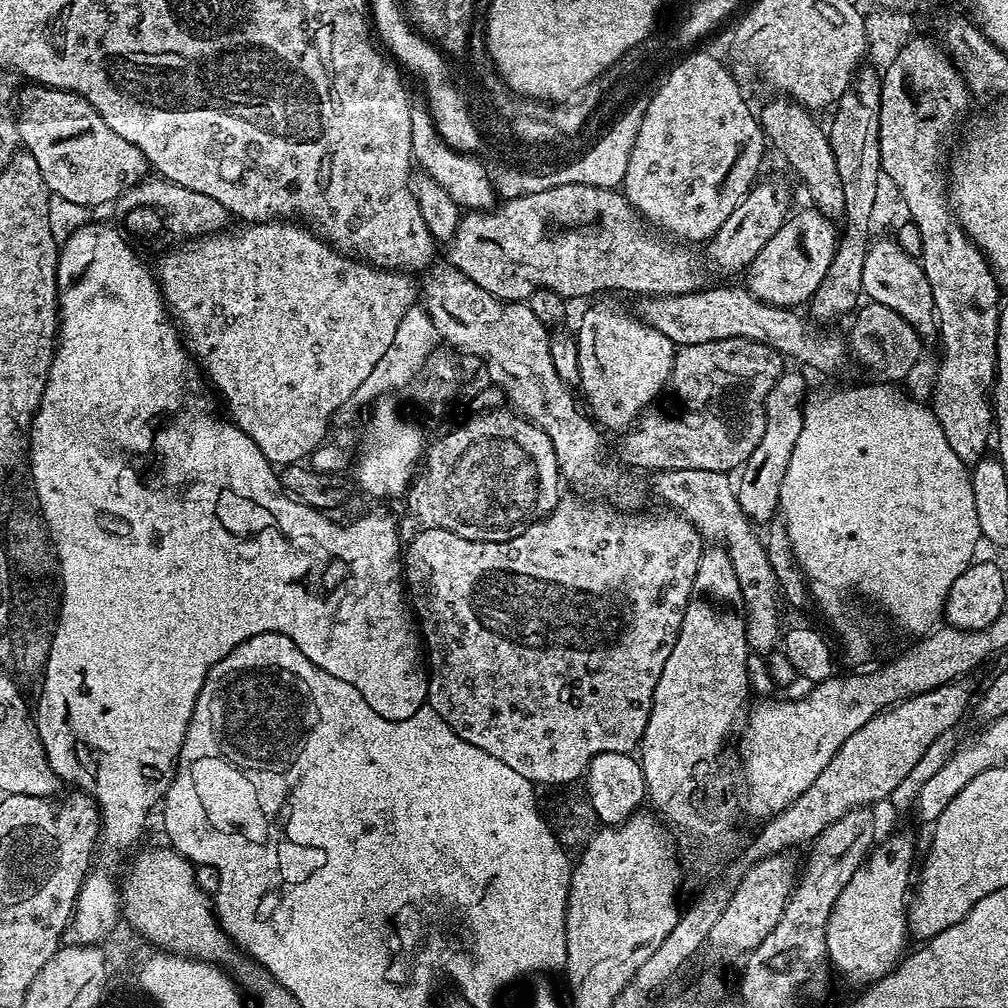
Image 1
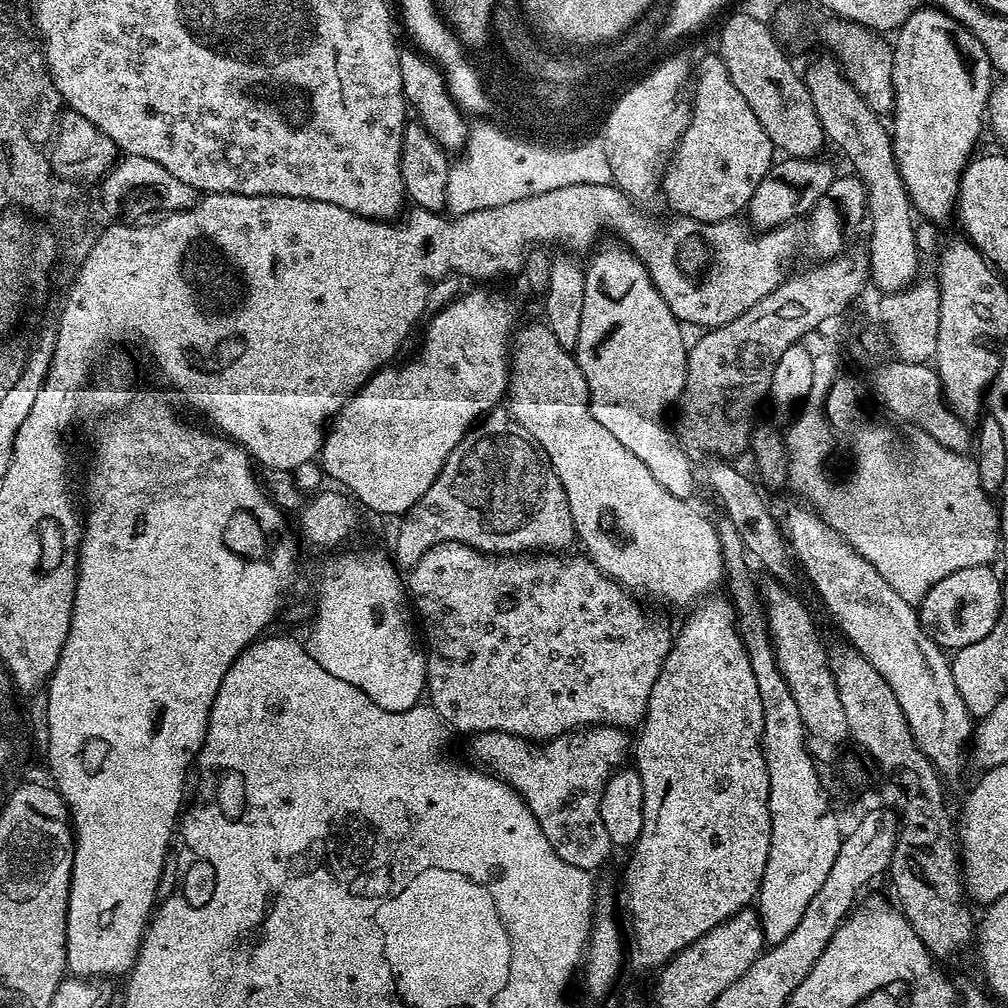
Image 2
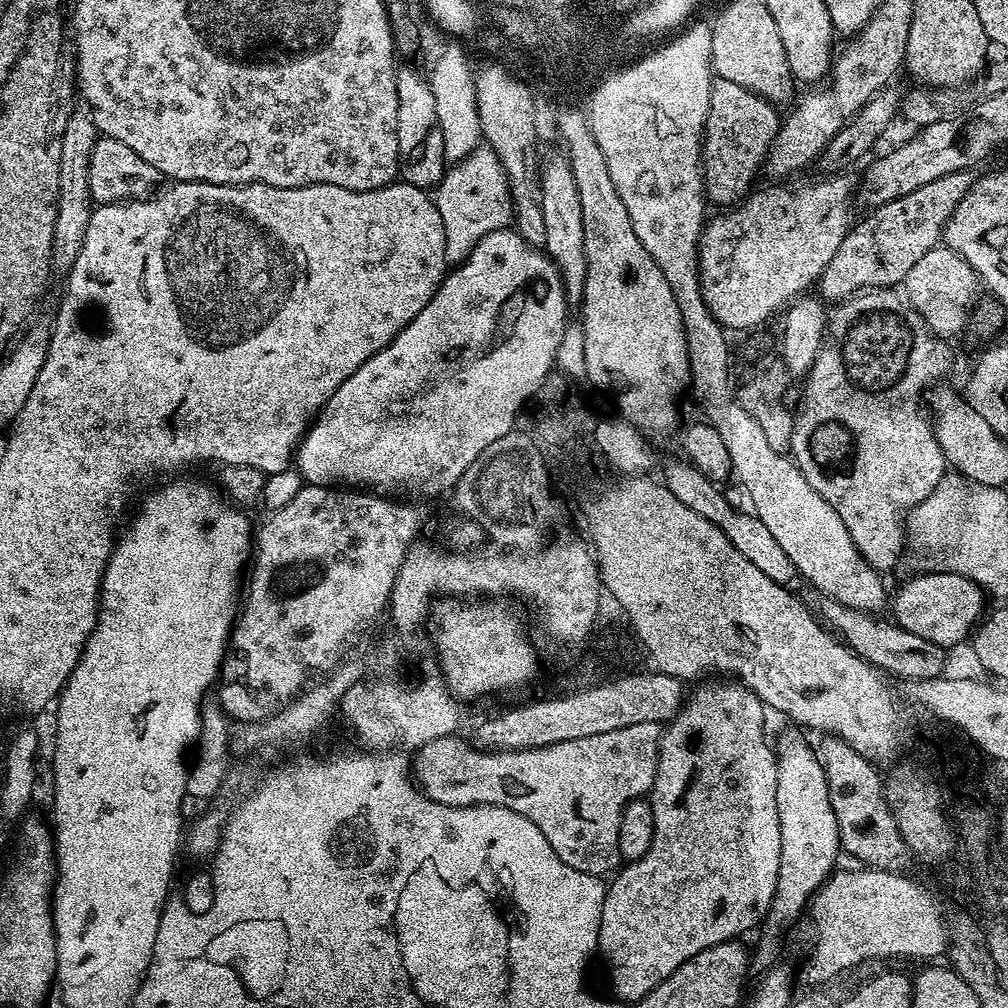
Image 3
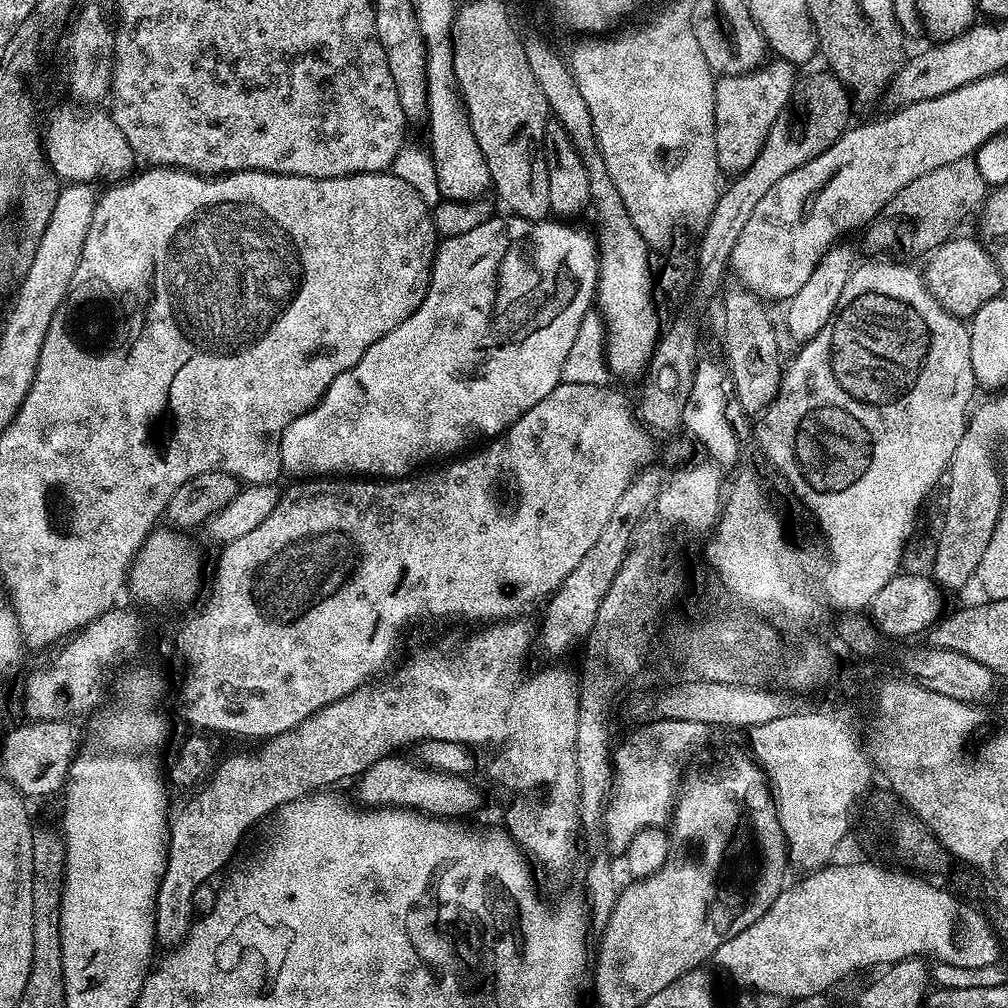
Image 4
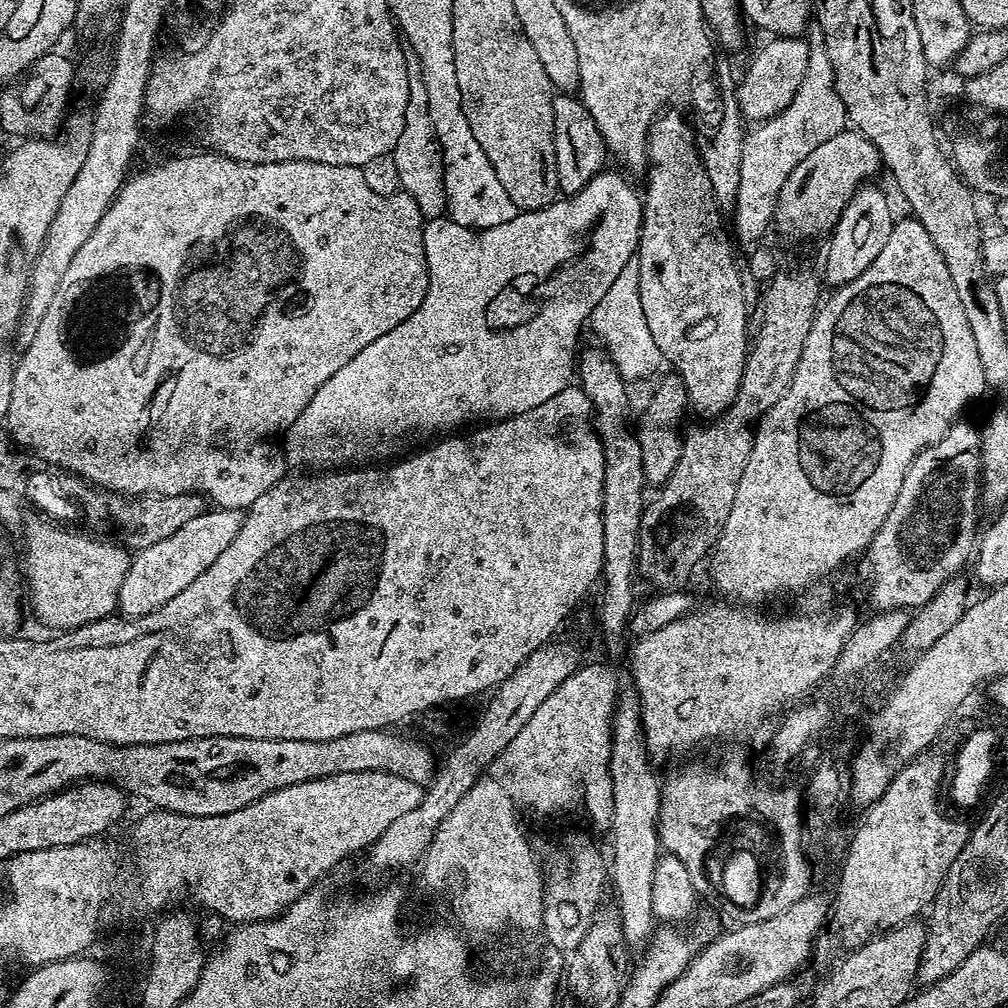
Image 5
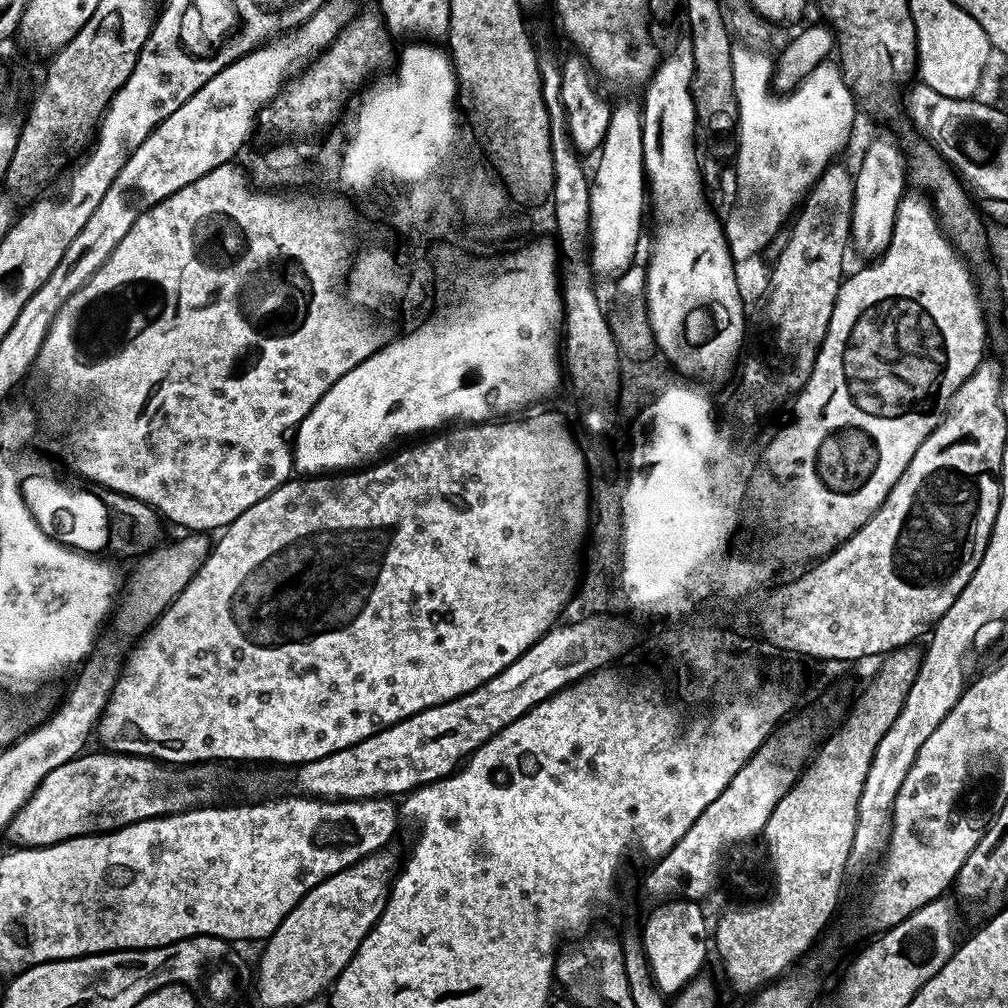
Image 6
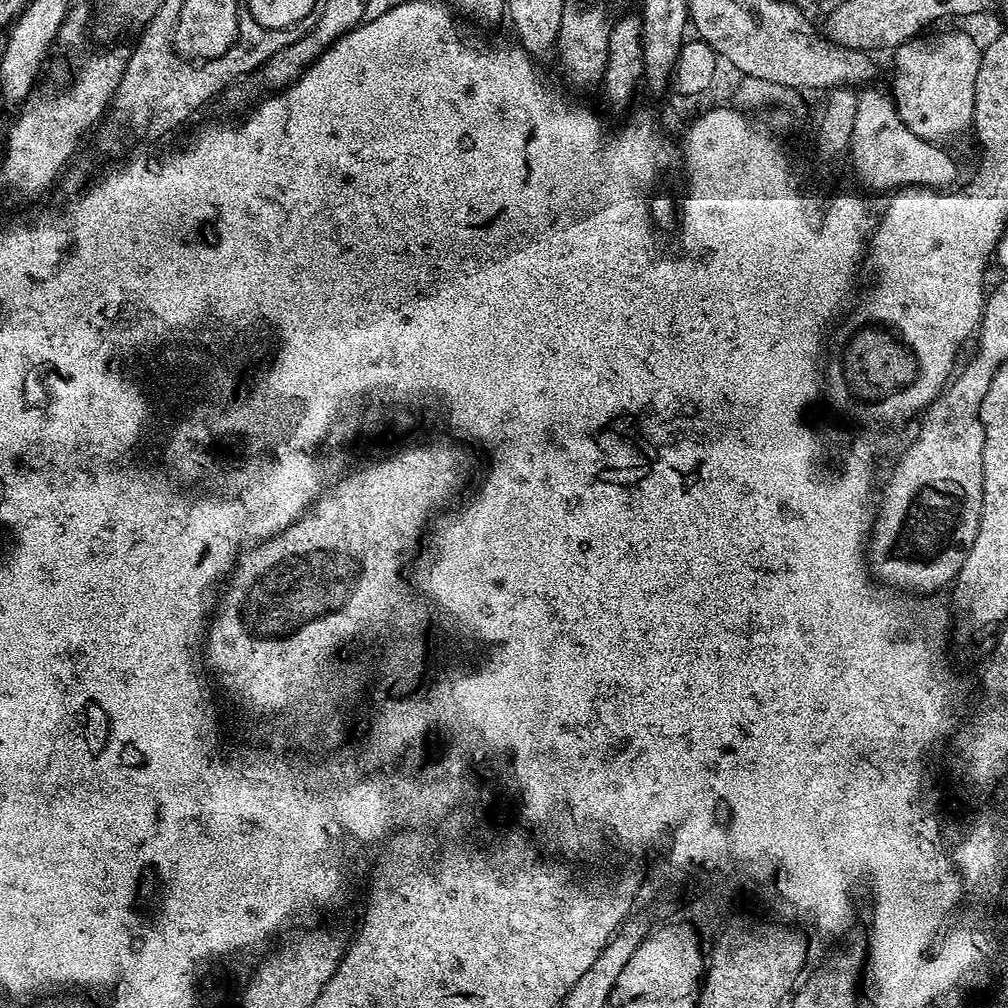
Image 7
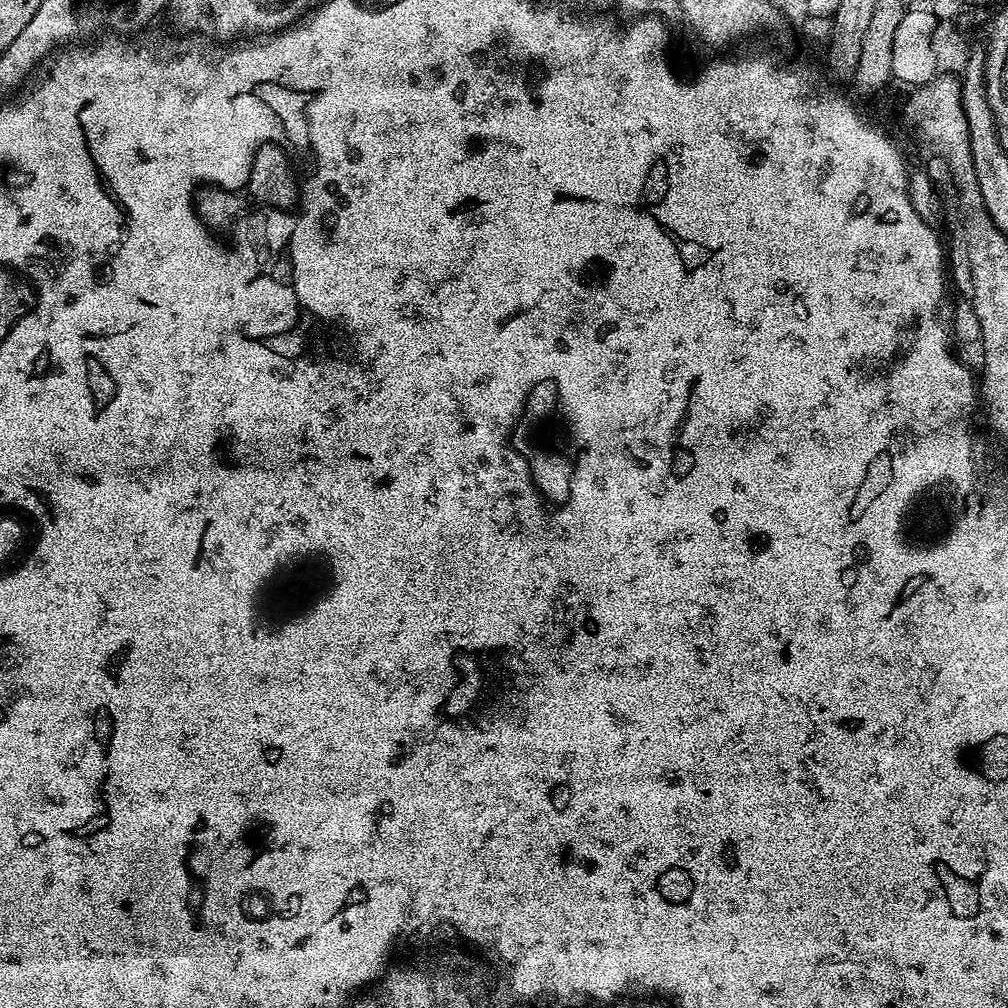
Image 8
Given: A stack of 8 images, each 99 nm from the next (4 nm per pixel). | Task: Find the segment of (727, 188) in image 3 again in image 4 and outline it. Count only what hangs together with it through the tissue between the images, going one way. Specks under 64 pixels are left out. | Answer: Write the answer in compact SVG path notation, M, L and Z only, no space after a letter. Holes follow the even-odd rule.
M769 59L752 72L720 76L716 81L716 157L721 173L743 174L760 159L760 151L774 122L788 107L798 83L797 65L789 60Z

